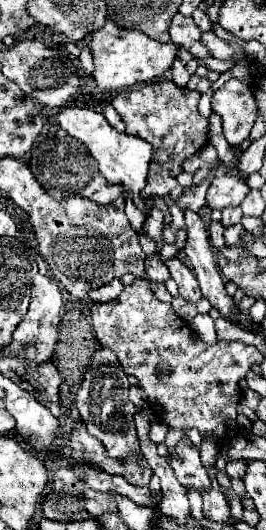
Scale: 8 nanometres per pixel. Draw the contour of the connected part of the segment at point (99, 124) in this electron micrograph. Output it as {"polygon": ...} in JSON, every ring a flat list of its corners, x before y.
{"polygon":[[66,108,58,116,58,122,60,122,62,130,66,130,66,134,70,134,70,136,74,136,74,138,78,138,80,142,86,144,86,148,90,150,92,158,98,162,100,174,110,184,122,186,124,192,132,196,132,202,138,206,138,210,142,210,144,216,150,216,150,208,154,208,154,204,156,204,158,208,162,208,164,224,172,222,172,216,170,216,168,206,164,204,164,198,160,198,160,196,142,198,142,194,140,194,144,184,146,184,148,164,150,164,150,158,152,158,152,146,146,140,136,138,136,136,128,136,128,134,122,134,122,132,114,130,100,112,94,112,90,108]]}

